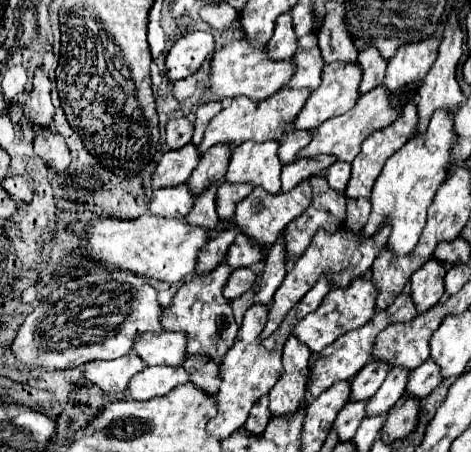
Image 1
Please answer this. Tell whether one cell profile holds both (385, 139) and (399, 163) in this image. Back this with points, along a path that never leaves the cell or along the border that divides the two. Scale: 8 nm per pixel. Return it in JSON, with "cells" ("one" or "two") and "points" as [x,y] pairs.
{"cells":"two","points":[[370,200],[375,181],[381,174],[385,163],[414,136]]}

